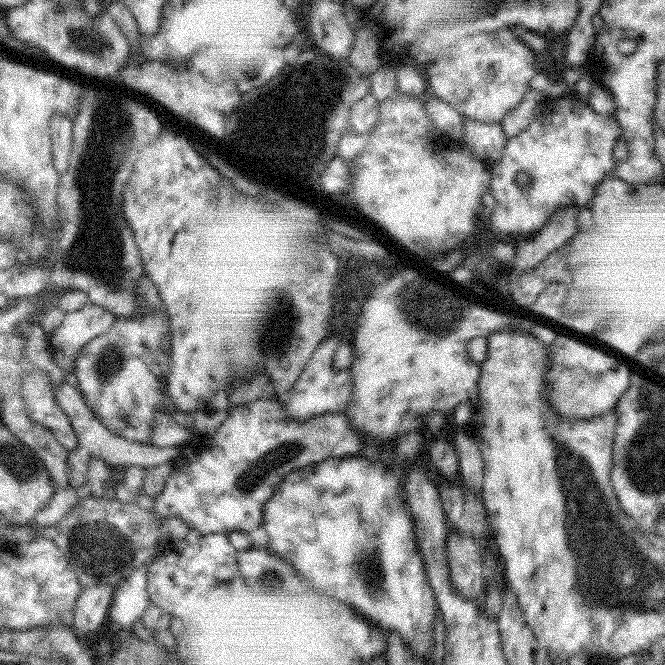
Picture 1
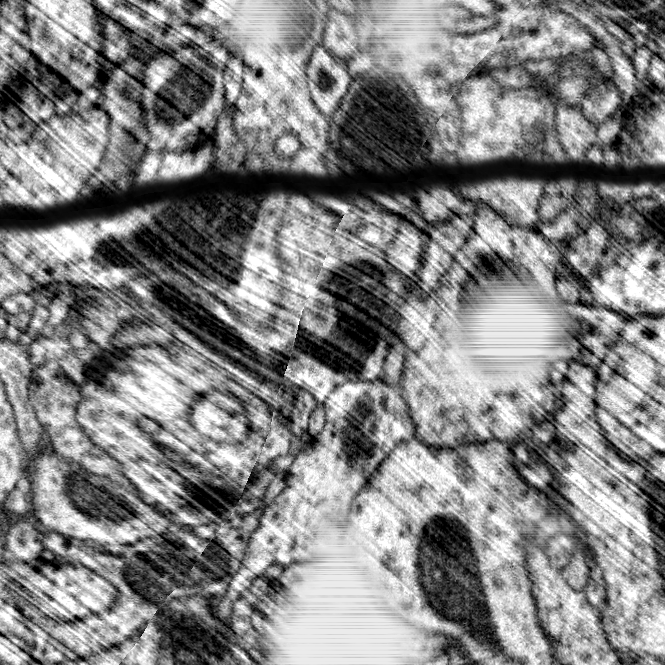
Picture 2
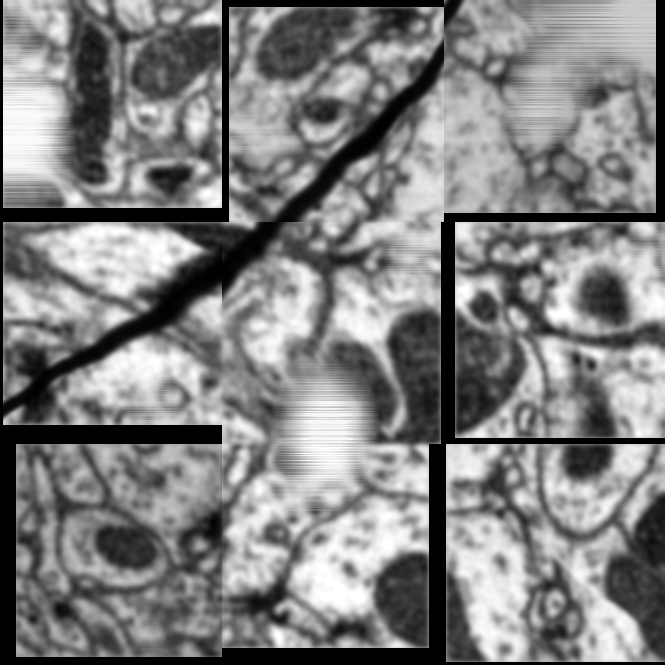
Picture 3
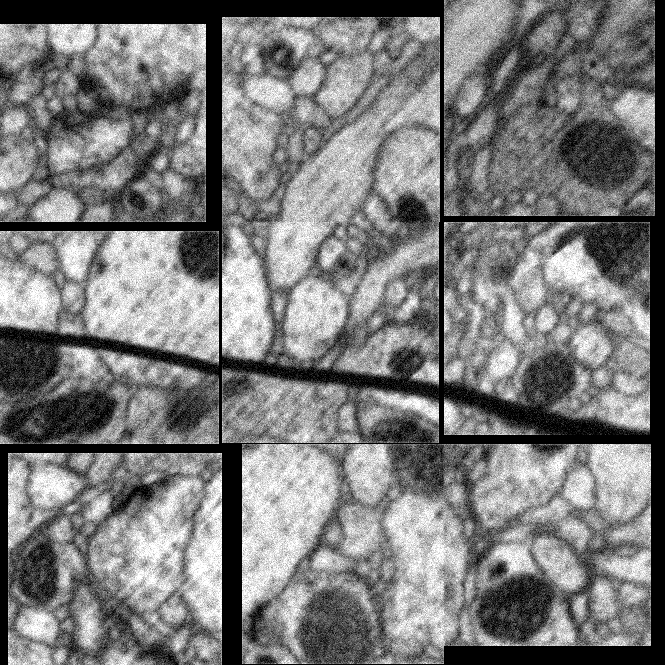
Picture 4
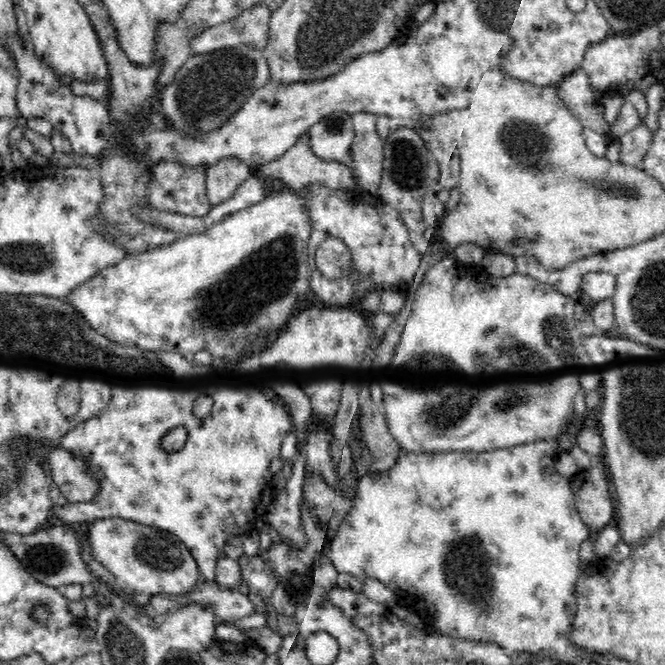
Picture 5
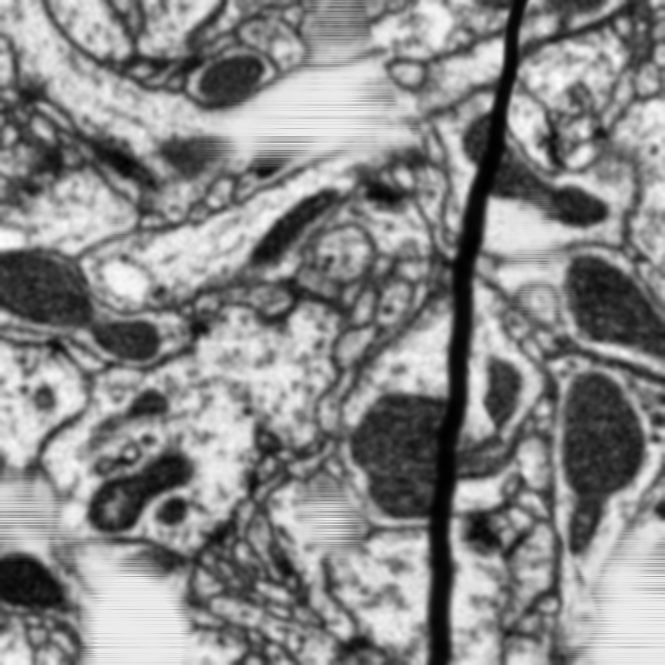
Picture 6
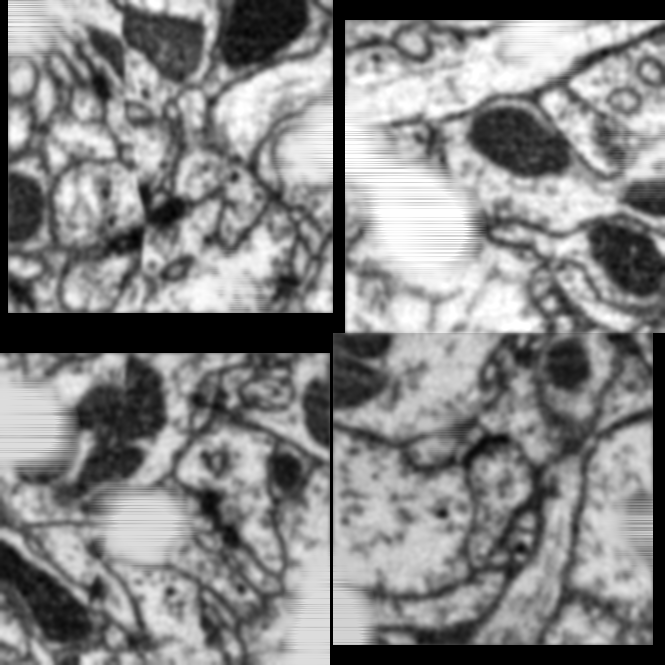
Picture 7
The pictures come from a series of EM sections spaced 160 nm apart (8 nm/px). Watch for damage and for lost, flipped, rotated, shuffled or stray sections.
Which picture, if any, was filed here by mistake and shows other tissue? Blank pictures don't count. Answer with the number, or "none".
4

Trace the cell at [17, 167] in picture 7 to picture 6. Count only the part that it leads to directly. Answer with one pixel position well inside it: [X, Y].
[40, 292]

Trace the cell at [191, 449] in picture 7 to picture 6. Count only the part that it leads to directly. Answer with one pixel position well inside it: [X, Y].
[300, 532]

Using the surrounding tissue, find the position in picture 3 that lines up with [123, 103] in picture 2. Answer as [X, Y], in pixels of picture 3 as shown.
[88, 73]

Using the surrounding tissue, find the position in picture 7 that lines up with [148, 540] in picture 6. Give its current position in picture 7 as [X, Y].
[95, 525]

